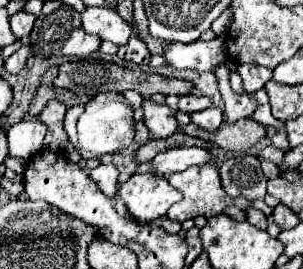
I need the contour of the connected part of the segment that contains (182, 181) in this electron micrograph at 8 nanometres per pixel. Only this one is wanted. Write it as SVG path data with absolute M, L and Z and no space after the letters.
M208 164L208 166L190 166L190 168L184 170L184 172L170 174L170 176L168 176L168 182L170 182L170 186L174 186L176 190L180 190L182 196L184 196L184 198L182 198L180 202L176 202L176 204L168 210L168 214L166 214L166 216L168 216L170 220L174 220L174 222L184 222L184 220L196 218L196 216L212 218L212 216L222 214L226 206L232 206L232 204L234 204L234 206L238 206L238 208L242 208L242 210L246 212L246 220L248 220L250 224L258 226L260 230L266 230L266 228L268 228L266 216L264 216L260 210L256 210L254 206L250 206L250 202L248 202L246 198L230 198L230 196L222 190L220 178L218 178L218 168L212 166L212 164Z

